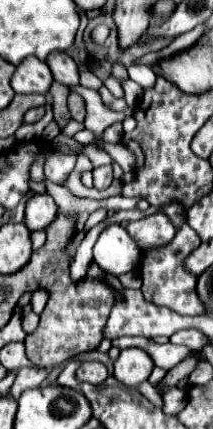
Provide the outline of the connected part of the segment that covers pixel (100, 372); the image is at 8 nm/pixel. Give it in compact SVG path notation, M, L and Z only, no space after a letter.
M81 363L79 369L77 369L77 381L83 383L103 383L107 377L107 367L103 363Z

